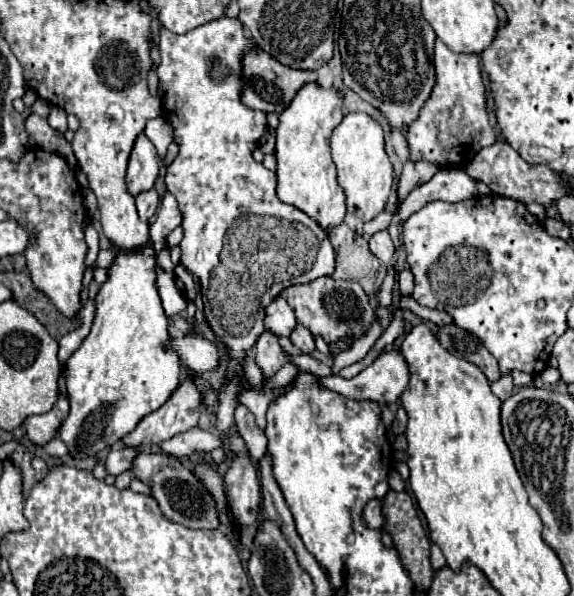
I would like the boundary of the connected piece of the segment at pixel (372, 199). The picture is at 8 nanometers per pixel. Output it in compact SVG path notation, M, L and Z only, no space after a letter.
M348 113L342 123L332 133L332 159L338 167L338 181L346 193L348 213L360 217L362 221L374 219L384 211L386 201L392 191L392 165L384 151L384 131L382 127L364 113Z

